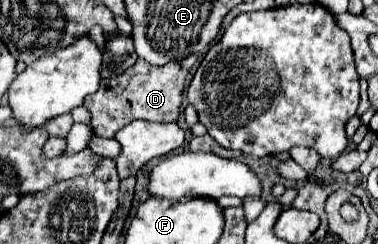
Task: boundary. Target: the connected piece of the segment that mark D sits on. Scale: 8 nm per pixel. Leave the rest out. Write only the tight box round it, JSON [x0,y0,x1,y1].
[83,58,187,138]

